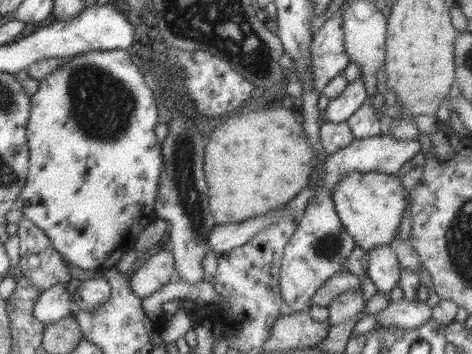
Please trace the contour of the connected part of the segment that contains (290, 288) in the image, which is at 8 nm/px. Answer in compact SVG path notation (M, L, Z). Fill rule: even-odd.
M319 189L308 201L304 214L298 219L297 229L284 247L278 287L284 301L284 312L308 311L315 292L335 273L346 271L346 259L357 246L344 230L327 190Z

